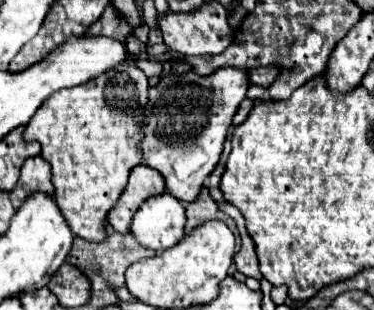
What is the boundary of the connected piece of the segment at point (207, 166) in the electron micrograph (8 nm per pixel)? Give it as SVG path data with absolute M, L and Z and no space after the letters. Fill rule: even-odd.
M223 67L207 77L197 77L195 85L171 85L149 87L149 107L145 107L145 139L143 163L151 169L157 169L165 183L167 191L185 203L191 203L199 197L199 191L215 169L227 129L237 113L241 101L249 89L249 71L239 67Z

